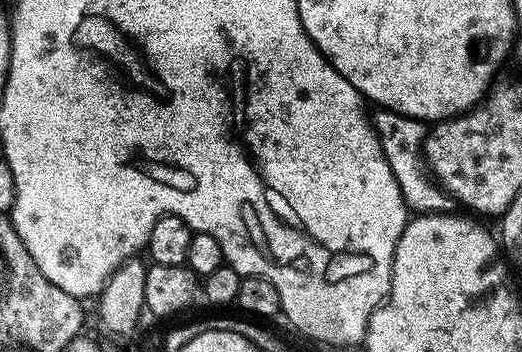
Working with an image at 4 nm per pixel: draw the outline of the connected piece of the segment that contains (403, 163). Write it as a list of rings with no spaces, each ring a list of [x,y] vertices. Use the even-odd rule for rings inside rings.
[[[376,108],[373,126],[377,139],[381,143],[381,151],[385,151],[385,159],[393,171],[393,179],[397,179],[397,187],[401,187],[403,201],[412,214],[449,213],[453,209],[453,197],[435,179],[424,152],[427,142],[428,126],[416,117],[406,117],[394,113],[391,109]]]

